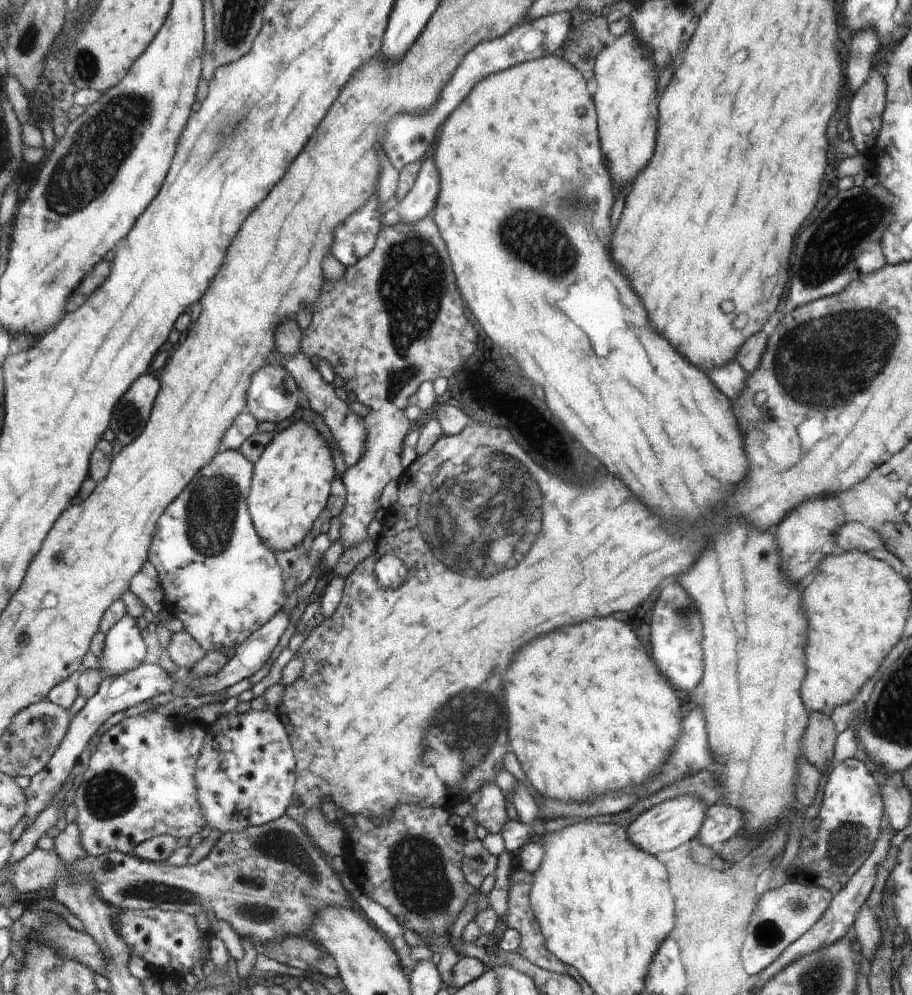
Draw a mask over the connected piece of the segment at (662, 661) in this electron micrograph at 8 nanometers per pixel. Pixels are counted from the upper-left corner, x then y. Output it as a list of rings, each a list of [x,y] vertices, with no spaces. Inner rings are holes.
[[[670,582],[656,600],[652,624],[646,638],[648,642],[652,642],[648,648],[652,650],[654,662],[660,664],[662,676],[666,676],[666,680],[678,689],[697,691],[702,681],[702,674],[704,674],[702,636],[704,636],[702,620],[700,620],[696,602],[688,596],[688,592],[678,582]]]

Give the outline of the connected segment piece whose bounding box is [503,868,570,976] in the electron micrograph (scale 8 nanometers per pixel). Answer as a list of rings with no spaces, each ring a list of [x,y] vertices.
[[[516,868],[509,876],[509,891],[507,911],[505,912],[504,921],[508,924],[510,929],[517,930],[521,933],[521,946],[518,947],[518,954],[522,958],[526,958],[528,962],[540,966],[546,970],[558,973],[559,975],[570,976],[564,963],[560,962],[550,951],[546,948],[545,937],[542,936],[542,931],[532,908],[530,908],[530,886],[532,886],[532,873],[522,868]]]

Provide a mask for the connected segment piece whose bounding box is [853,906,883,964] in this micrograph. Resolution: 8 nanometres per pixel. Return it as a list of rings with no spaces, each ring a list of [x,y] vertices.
[[[862,906],[853,924],[856,936],[858,936],[857,942],[860,942],[861,952],[871,964],[883,937],[878,922],[879,919],[874,915],[874,912]]]

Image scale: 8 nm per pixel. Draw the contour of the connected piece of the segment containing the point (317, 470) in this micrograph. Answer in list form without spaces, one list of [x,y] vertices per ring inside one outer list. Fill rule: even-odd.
[[[304,420],[275,433],[254,463],[254,488],[249,488],[248,504],[249,512],[254,512],[253,524],[266,536],[265,544],[274,552],[288,552],[302,542],[326,508],[336,472],[324,438]]]

